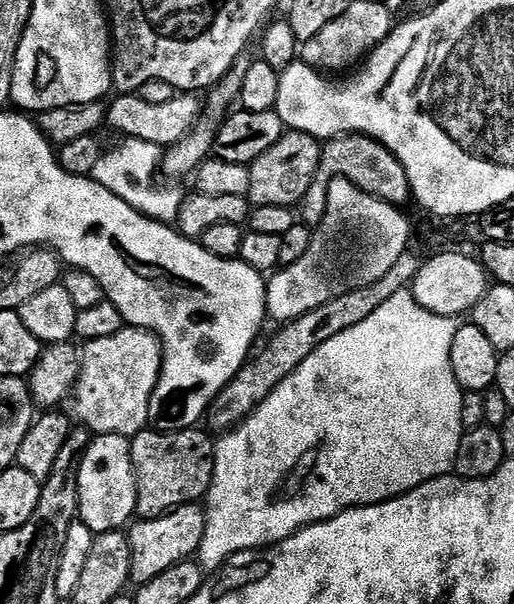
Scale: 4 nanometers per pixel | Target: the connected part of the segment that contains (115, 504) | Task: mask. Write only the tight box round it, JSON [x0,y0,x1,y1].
[78,434,138,536]

